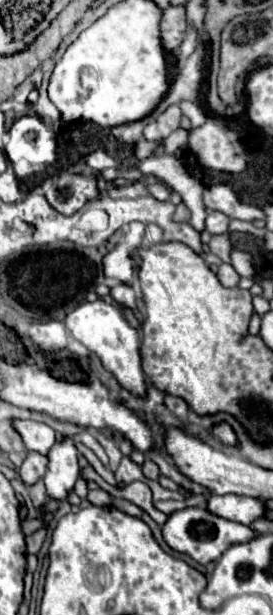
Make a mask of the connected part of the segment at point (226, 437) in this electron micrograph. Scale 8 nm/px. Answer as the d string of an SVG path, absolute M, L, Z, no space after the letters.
M225 423L217 425L217 427L213 429L213 435L215 435L215 439L219 439L223 445L237 445L237 439L235 439L235 435L233 435L233 429L231 429L229 425L225 425Z

